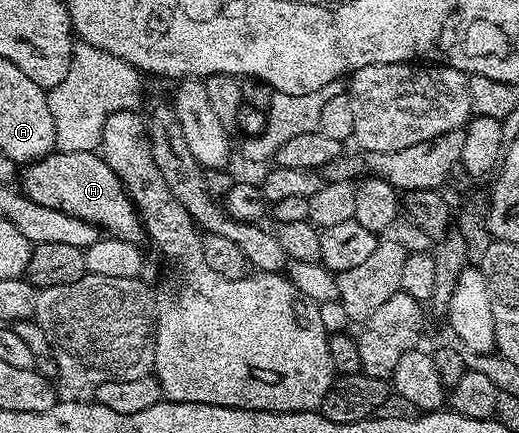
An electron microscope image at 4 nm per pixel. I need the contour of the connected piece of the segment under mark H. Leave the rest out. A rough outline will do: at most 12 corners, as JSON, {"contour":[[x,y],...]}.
{"contour":[[98,152],[22,168],[35,203],[144,240],[126,185]]}

